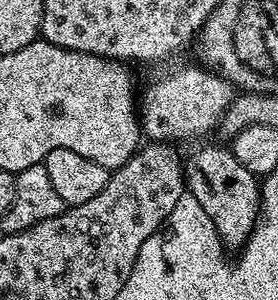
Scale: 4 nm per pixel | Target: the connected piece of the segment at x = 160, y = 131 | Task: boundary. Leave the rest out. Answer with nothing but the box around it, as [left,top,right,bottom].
[139,64,235,143]

